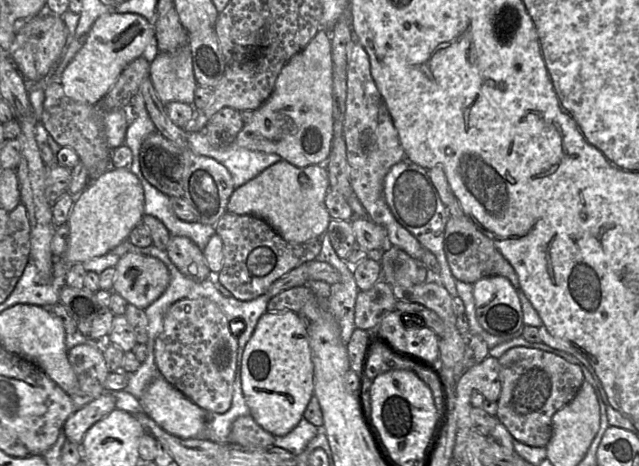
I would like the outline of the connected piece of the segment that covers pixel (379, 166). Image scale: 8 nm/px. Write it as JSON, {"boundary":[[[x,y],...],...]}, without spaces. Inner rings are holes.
{"boundary":[[[356,40],[349,53],[347,66],[346,110],[343,124],[349,180],[353,192],[364,206],[368,218],[382,226],[392,246],[396,246],[415,259],[422,258],[422,245],[401,226],[391,212],[384,197],[384,178],[390,168],[407,158],[386,103],[370,71],[370,61],[363,46]]]}

